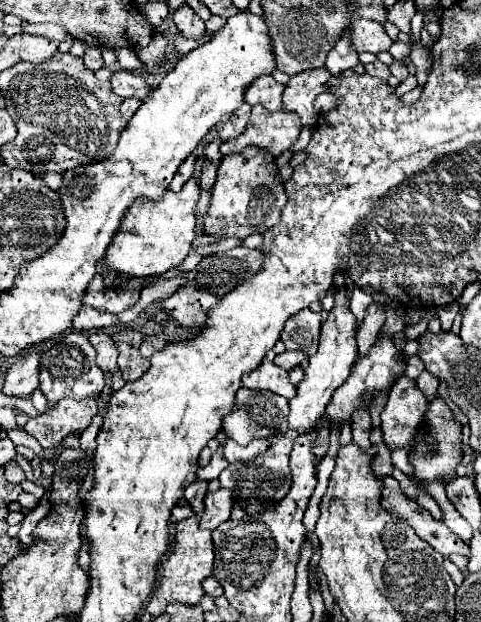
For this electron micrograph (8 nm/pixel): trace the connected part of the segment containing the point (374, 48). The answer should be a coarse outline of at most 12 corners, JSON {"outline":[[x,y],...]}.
{"outline":[[357,18],[349,38],[357,52],[379,54],[393,40],[381,24]]}

